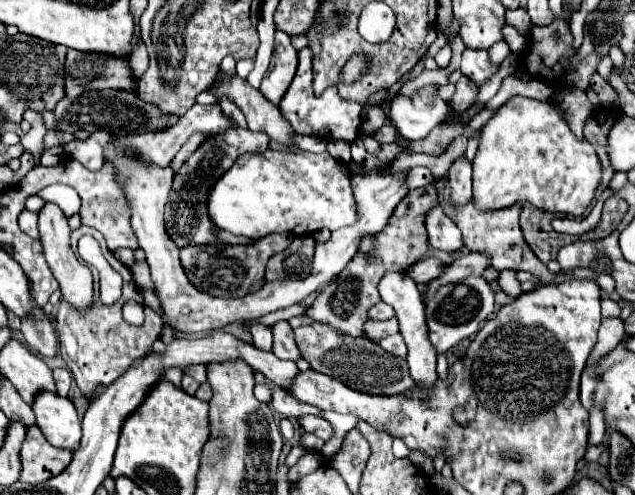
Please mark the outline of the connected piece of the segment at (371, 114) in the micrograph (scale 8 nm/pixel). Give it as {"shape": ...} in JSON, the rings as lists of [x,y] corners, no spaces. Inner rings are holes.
{"shape":[[[372,107],[372,109],[368,111],[368,121],[362,123],[362,133],[370,135],[370,133],[376,131],[384,121],[386,121],[386,113],[384,113],[384,109],[382,109],[382,107]]]}

